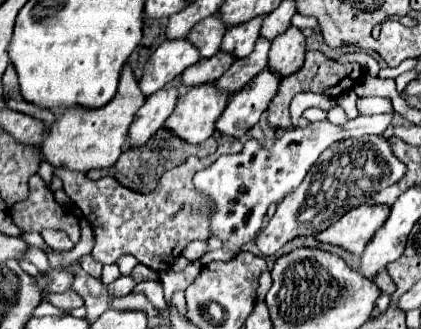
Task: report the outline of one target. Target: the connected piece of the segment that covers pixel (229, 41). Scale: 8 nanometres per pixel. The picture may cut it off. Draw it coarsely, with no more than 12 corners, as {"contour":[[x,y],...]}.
{"contour":[[264,16],[228,28],[222,50],[248,56],[260,36]]}

